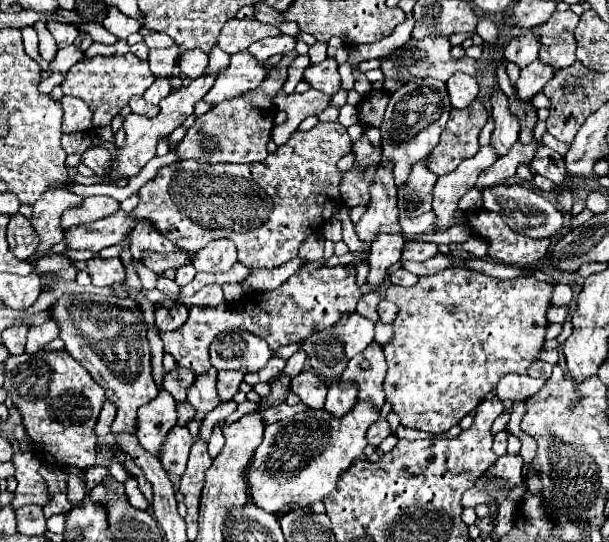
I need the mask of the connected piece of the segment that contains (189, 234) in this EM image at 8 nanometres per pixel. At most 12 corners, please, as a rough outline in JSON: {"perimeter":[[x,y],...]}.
{"perimeter":[[339,122],[257,164],[165,166],[133,212],[73,226],[73,250],[137,222],[195,254],[229,238],[251,270],[297,256],[339,208]]}

